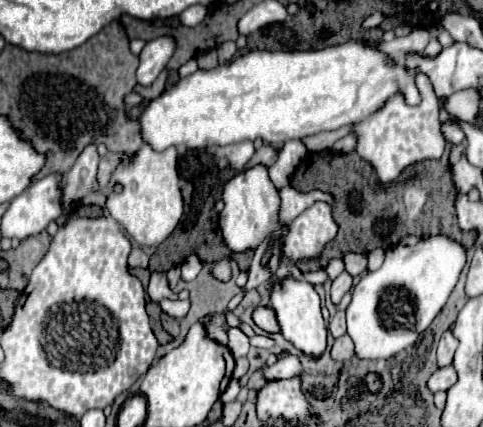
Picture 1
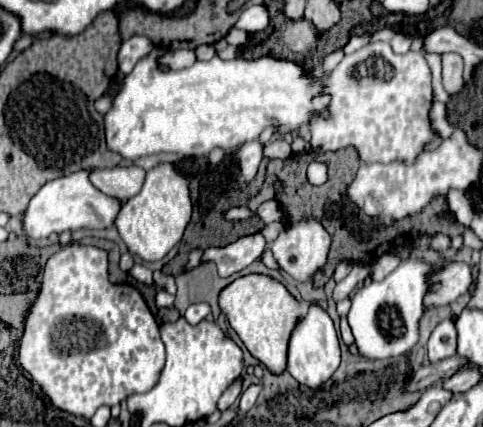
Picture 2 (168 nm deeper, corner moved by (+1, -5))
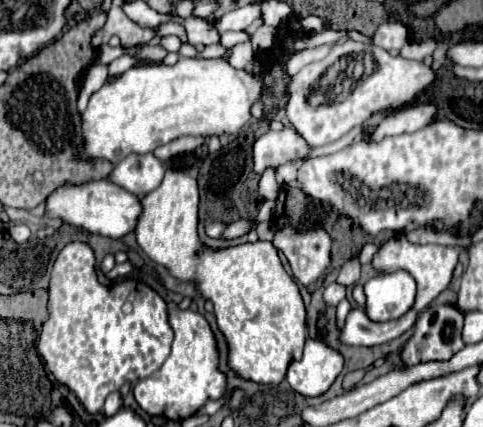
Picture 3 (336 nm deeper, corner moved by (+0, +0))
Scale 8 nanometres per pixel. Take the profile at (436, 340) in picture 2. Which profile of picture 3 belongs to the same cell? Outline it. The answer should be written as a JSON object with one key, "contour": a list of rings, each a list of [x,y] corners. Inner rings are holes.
{"contour":[[[429,306],[425,312],[419,314],[419,318],[415,322],[415,332],[403,350],[403,366],[451,358],[455,352],[459,352],[465,346],[461,340],[461,328],[463,328],[463,314],[457,308]]]}

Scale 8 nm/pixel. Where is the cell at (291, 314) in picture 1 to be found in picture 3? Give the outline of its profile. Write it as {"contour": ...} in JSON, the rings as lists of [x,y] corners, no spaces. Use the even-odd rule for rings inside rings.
{"contour":[[[323,314],[317,318],[317,338],[309,338],[305,342],[305,350],[301,360],[293,360],[287,370],[287,382],[291,388],[303,396],[319,396],[323,394],[333,380],[339,376],[343,368],[343,356],[339,350],[331,348],[323,340],[323,332],[327,328],[327,320]]]}

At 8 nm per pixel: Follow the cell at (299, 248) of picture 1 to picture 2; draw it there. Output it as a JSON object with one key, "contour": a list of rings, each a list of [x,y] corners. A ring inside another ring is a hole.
{"contour":[[[304,219],[300,223],[296,223],[294,227],[292,225],[286,227],[272,243],[272,253],[274,253],[274,259],[280,265],[280,269],[286,271],[292,279],[296,279],[300,283],[310,281],[314,277],[314,273],[326,265],[328,249],[330,249],[330,235],[316,219]]]}

